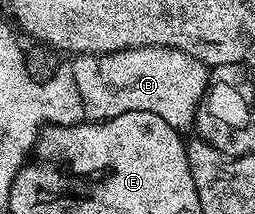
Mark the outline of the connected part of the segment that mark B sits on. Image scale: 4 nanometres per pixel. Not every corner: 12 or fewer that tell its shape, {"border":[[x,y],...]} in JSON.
{"border":[[155,45],[75,56],[91,121],[152,111],[194,125],[212,80],[200,59]]}

